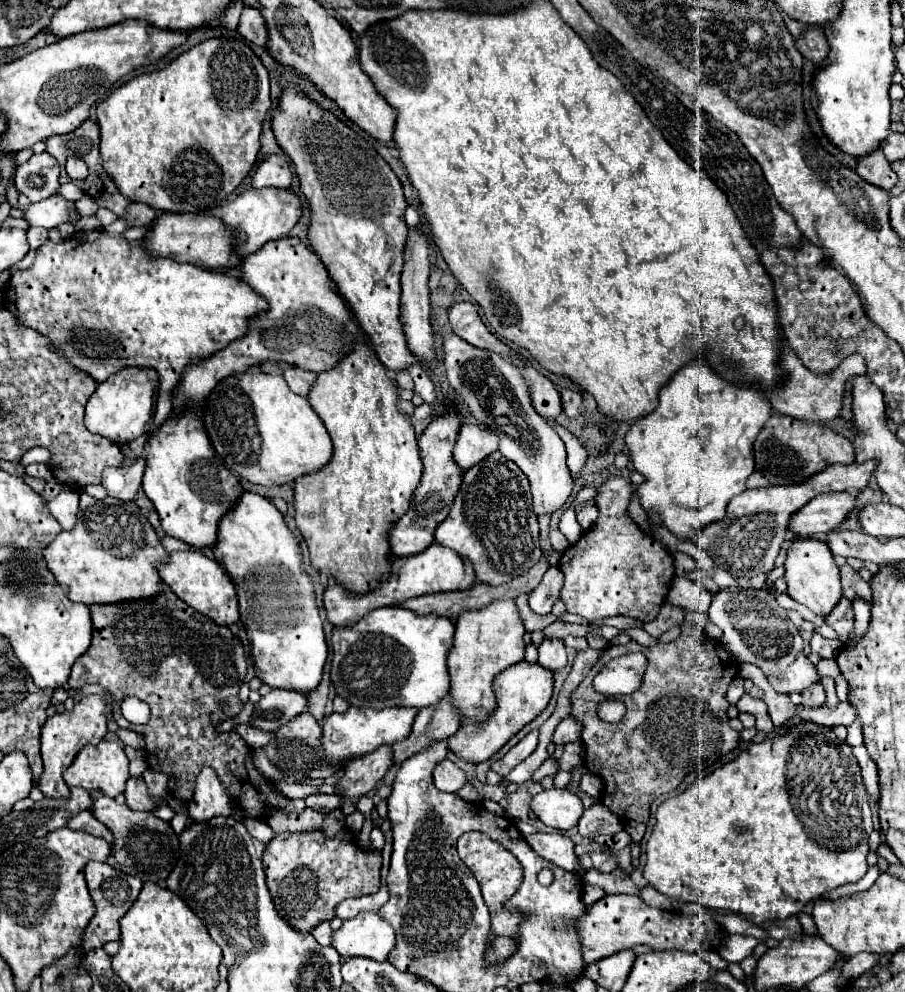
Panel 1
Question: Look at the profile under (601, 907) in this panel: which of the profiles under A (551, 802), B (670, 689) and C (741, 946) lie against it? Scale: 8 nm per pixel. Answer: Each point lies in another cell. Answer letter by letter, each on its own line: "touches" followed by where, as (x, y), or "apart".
A: apart
B: apart
C: touches (722, 941)

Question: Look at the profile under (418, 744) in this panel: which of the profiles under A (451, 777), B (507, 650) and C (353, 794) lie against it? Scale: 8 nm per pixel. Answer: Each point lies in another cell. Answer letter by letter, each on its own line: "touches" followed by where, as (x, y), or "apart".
A: apart
B: touches (454, 709)
C: touches (391, 754)

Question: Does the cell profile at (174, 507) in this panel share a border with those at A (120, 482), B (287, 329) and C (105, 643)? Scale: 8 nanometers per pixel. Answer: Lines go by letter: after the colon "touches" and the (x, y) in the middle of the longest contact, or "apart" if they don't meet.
A: touches (143, 470)
B: touches (187, 406)
C: apart

